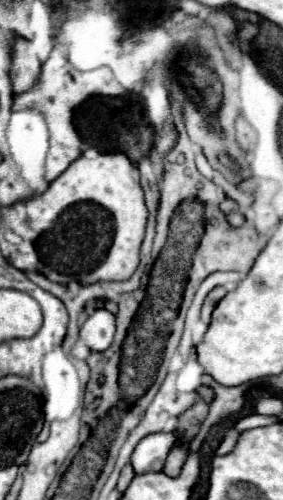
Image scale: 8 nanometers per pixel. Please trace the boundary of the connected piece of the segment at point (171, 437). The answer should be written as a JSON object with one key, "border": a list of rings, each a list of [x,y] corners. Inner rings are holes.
{"border":[[[176,430],[170,432],[158,432],[158,434],[150,434],[146,438],[142,438],[142,442],[138,442],[130,462],[134,466],[136,474],[144,474],[144,472],[160,472],[164,468],[164,462],[170,454],[170,450],[174,446],[180,444],[180,436]]]}

